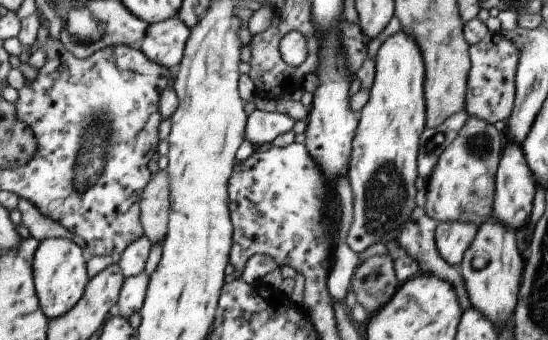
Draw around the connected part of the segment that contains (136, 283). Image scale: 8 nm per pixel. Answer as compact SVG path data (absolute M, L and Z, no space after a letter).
M144 270L134 276L124 278L113 311L125 319L132 312L138 311L142 306L148 281L149 275Z

